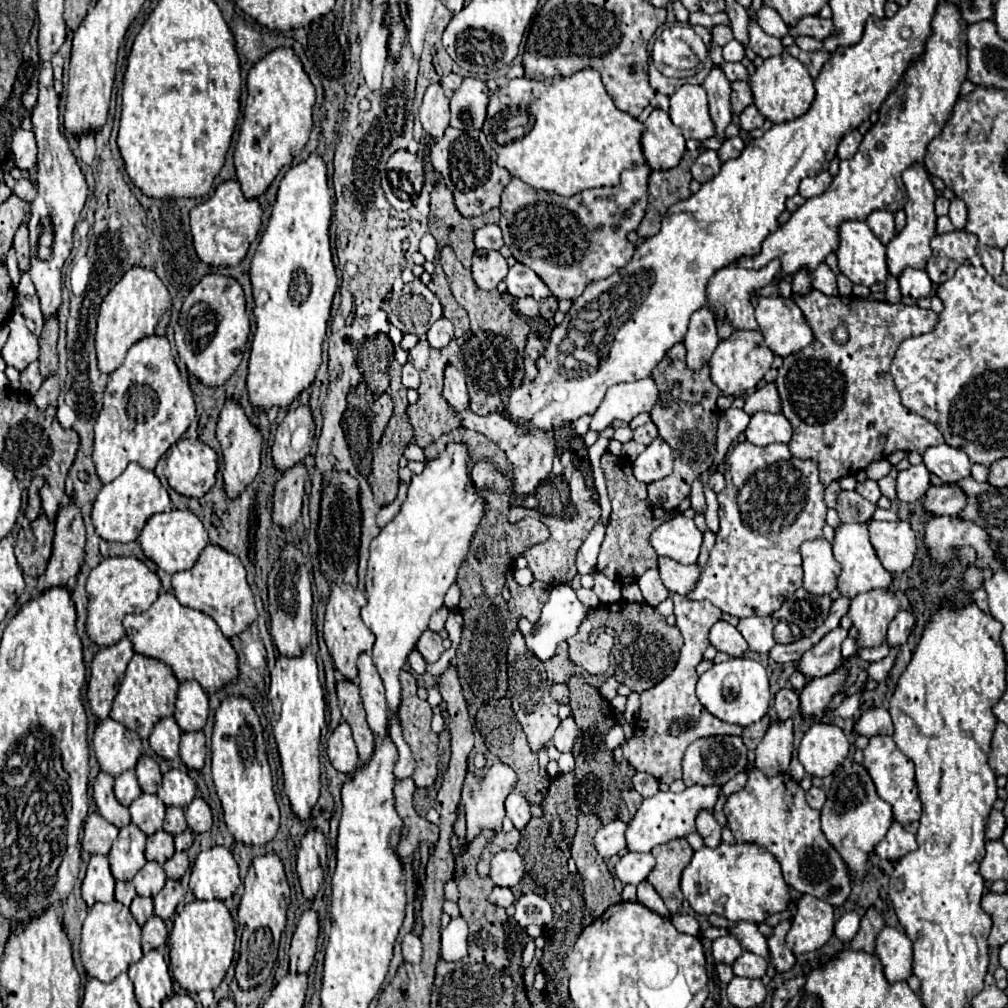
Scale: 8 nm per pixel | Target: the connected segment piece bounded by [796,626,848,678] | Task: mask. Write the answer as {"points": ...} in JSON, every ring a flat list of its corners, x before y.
{"points":[[840,626,828,632,812,650,804,654,804,658,800,658,800,662,796,664,798,672,810,678,818,678,818,676,826,676,832,670,836,670,842,664,840,644,846,636,848,636,848,630]]}

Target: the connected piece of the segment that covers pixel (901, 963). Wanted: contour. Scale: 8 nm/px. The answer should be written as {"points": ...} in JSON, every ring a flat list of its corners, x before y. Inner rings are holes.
{"points":[[886,926,876,938,876,956,882,962,884,976,888,978,888,982,904,982,912,974,912,942,904,932]]}

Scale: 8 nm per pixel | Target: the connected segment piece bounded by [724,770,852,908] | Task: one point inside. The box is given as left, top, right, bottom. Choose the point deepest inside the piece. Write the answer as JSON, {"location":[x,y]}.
{"location":[770,812]}

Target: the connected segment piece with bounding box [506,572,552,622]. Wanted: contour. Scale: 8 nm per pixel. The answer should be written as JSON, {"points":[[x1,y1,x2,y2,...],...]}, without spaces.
{"points":[[512,572,506,574,506,586,508,586,510,594,512,594,512,610,518,616,528,618,530,622,536,622,538,616,540,616,540,608,548,600,548,594,550,594,552,586,534,580,532,586,522,588,520,584,516,584]]}

